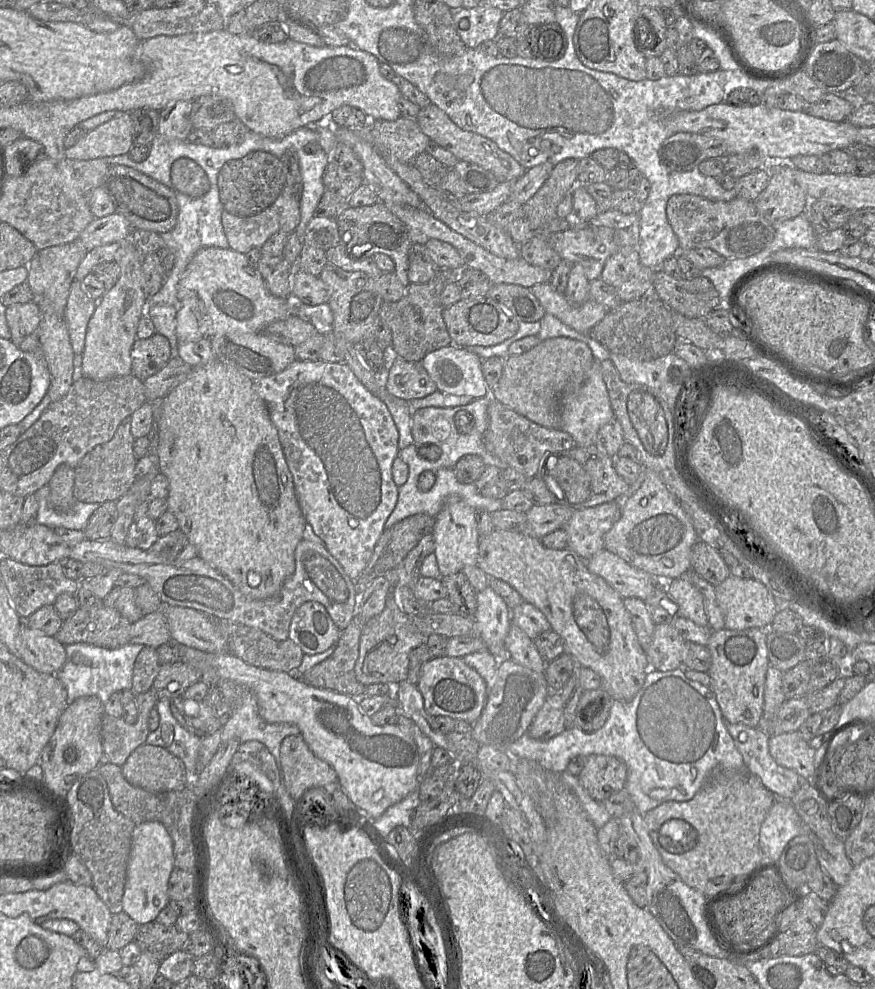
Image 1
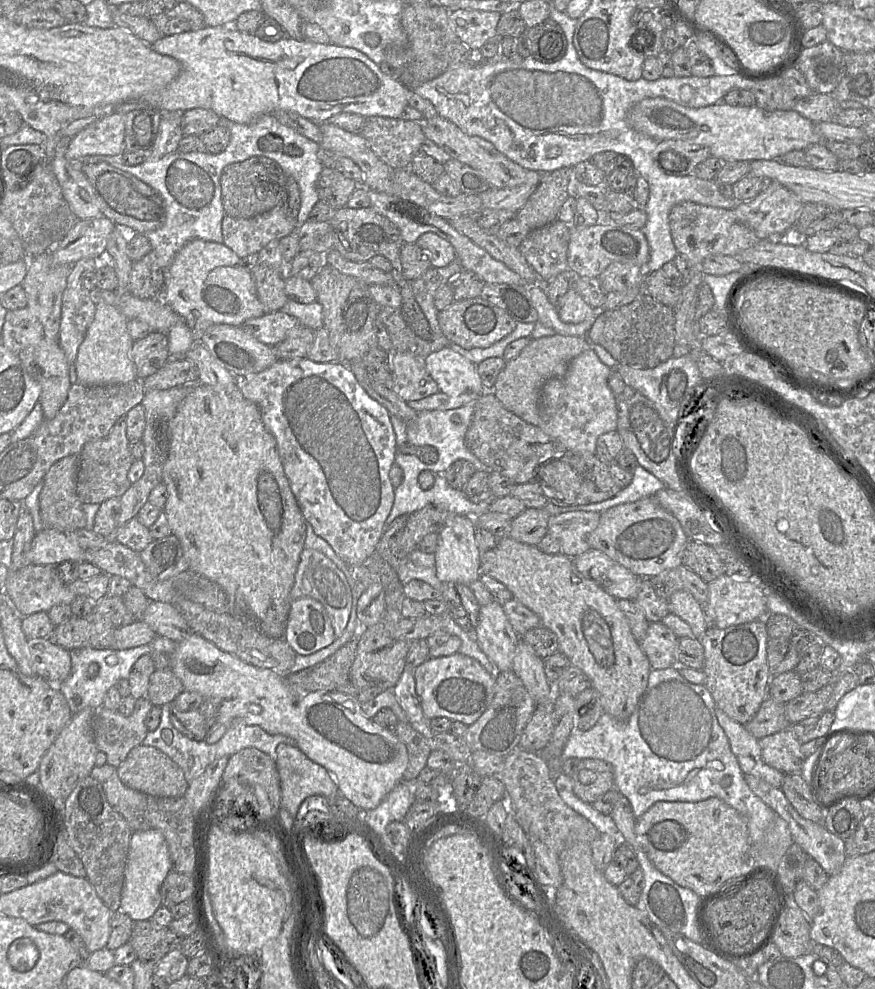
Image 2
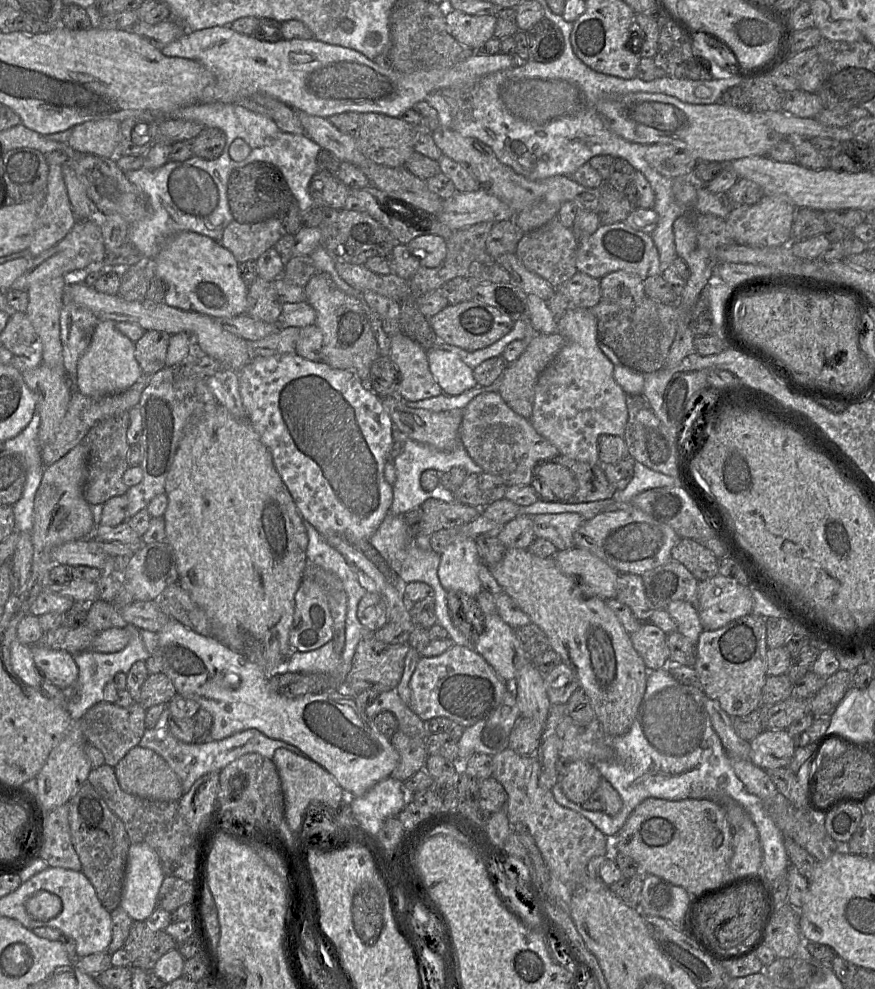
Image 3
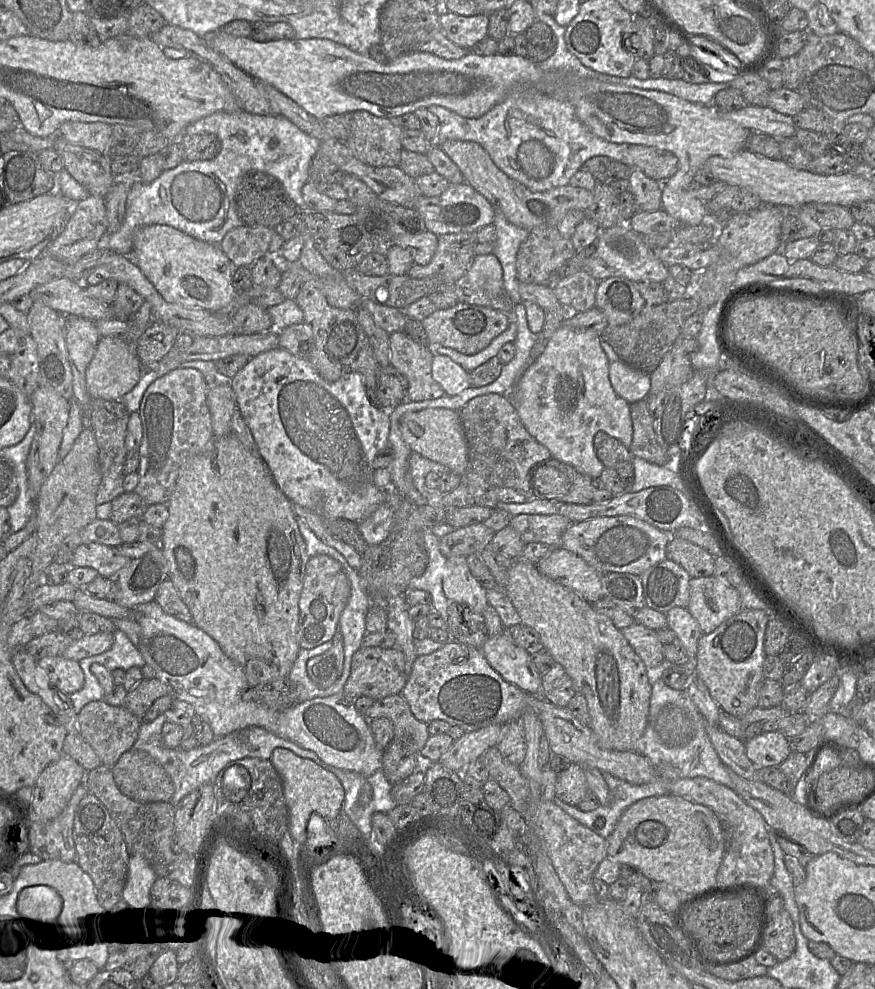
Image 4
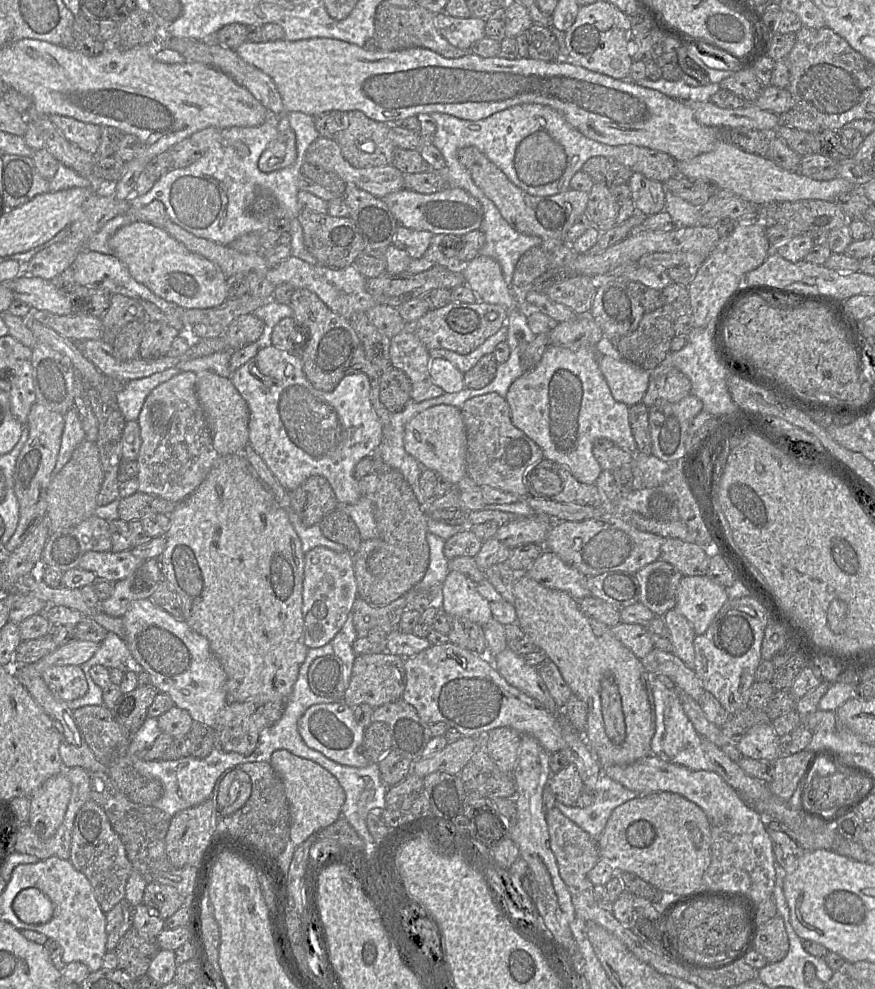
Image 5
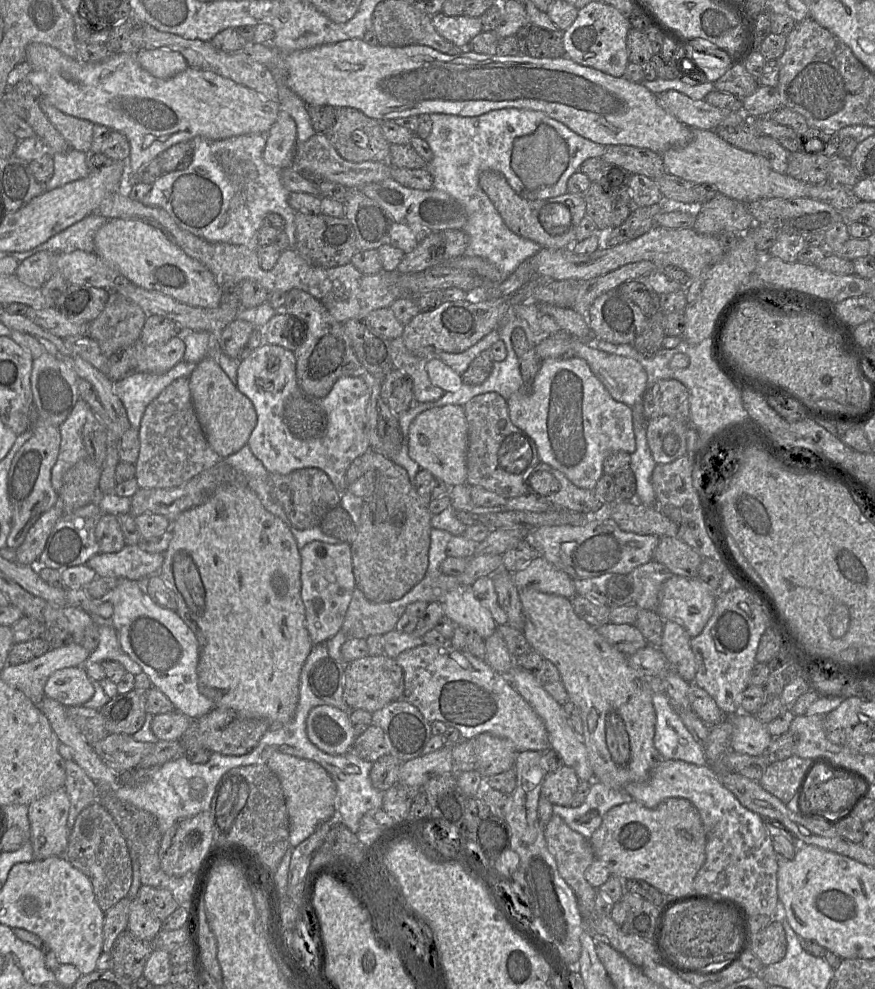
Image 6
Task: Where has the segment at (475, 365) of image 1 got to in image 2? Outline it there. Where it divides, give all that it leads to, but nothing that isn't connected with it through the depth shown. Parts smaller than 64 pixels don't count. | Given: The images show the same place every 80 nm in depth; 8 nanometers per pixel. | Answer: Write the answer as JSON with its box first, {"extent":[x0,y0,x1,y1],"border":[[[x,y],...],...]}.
{"extent":[425,347,484,396],"border":[[[444,347],[429,354],[425,365],[439,390],[448,396],[459,396],[463,393],[484,394],[484,387],[477,371],[477,365]]]}

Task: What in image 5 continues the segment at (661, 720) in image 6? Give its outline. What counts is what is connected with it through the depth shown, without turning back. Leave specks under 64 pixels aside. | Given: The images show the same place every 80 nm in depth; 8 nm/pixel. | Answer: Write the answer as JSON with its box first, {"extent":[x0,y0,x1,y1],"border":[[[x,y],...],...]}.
{"extent":[651,681,714,771],"border":[[[654,681],[655,733],[651,740],[652,755],[694,771],[714,771],[714,765],[702,747],[702,737],[694,728],[681,704],[678,689],[670,689]]]}

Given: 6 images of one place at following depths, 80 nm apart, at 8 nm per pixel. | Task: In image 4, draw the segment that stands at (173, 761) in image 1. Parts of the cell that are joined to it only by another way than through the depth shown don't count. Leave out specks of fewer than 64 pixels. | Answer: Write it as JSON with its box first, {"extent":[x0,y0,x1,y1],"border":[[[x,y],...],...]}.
{"extent":[112,749,174,803],"border":[[[130,749],[112,768],[114,780],[125,796],[139,803],[169,802],[174,783],[148,753]]]}

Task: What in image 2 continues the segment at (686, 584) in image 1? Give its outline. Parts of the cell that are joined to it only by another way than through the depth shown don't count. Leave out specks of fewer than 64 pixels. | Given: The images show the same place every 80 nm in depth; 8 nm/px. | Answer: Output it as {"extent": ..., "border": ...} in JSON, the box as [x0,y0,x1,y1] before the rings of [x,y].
{"extent":[668,590,710,639],"border":[[[684,590],[671,594],[668,602],[670,612],[685,621],[690,626],[694,637],[700,639],[710,626],[704,607]]]}

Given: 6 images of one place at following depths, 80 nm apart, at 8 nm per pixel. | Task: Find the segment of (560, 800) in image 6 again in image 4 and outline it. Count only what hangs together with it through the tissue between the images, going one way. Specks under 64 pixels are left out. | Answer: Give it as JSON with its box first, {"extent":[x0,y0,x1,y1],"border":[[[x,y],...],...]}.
{"extent":[555,764,588,807],"border":[[[570,764],[557,777],[555,796],[573,807],[578,807],[588,791],[584,769],[578,764]]]}

